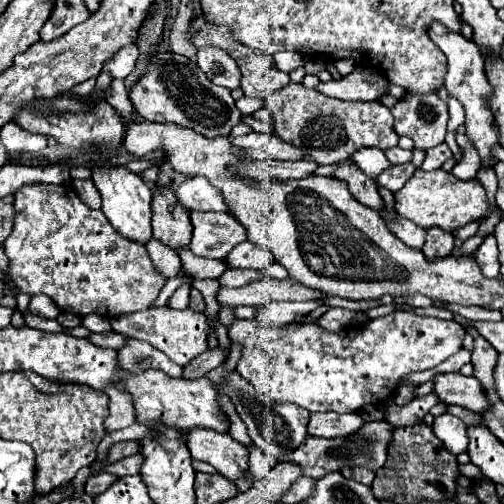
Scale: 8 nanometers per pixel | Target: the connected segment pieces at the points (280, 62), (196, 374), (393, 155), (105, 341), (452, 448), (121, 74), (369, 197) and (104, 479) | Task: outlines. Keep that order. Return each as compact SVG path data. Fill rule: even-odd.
M279 52L275 54L275 60L277 60L277 68L283 72L291 72L303 66L303 56L297 52Z
M223 346L217 348L209 348L207 352L199 354L195 360L191 360L185 368L183 368L183 378L201 378L205 376L211 368L217 368L219 364L225 362L225 358L229 356L229 350L225 350Z
M399 146L385 150L385 154L393 164L405 164L405 162L411 162L411 158L413 158L411 150L401 150Z
M101 332L101 334L91 334L89 340L101 348L113 348L119 350L121 346L125 346L129 342L129 338L125 338L123 334L117 332Z
M451 414L437 416L435 424L433 424L433 432L444 448L455 456L467 451L468 434L465 424L459 418L455 418Z
M131 44L131 46L125 46L123 50L119 50L105 66L103 66L103 72L111 74L111 78L119 78L123 80L135 66L135 60L139 58L139 50Z
M349 160L339 162L337 172L333 172L335 178L345 180L349 184L349 192L365 206L373 208L379 212L379 208L383 208L383 198L377 190L377 182L371 180L369 176L365 176L355 164L351 164Z
M99 472L99 474L93 474L87 484L85 484L85 492L91 496L91 498L97 498L103 490L107 490L113 482L117 480L117 476L113 474L105 474L105 472Z

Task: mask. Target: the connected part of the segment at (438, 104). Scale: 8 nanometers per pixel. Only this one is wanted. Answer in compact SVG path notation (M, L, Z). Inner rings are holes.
M407 94L391 108L395 132L415 142L417 150L427 150L445 140L447 104L437 94Z

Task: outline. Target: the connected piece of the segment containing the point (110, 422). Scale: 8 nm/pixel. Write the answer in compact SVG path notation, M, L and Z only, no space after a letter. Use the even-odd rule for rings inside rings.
M107 388L105 390L111 398L109 402L109 416L105 420L107 432L131 426L135 422L135 412L131 408L131 396L121 388Z

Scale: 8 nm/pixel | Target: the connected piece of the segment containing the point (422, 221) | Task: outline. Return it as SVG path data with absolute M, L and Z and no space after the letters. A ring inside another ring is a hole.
M421 168L415 170L411 180L407 180L407 184L397 194L393 194L393 198L395 198L395 210L401 216L407 216L409 220L413 220L423 228L439 226L449 232L477 218L483 218L489 204L485 196L485 188L479 184L479 180L459 180L443 170L427 172Z

